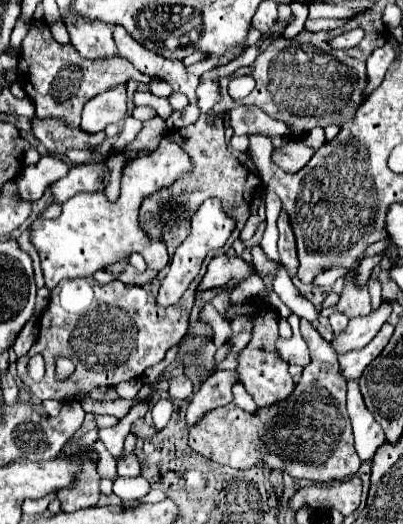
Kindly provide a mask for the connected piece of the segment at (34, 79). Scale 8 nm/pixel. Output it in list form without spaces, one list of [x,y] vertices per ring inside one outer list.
[[[32,26],[26,38],[20,44],[18,56],[18,82],[24,92],[36,106],[38,118],[62,118],[70,126],[80,124],[84,104],[96,94],[128,80],[148,85],[152,77],[138,72],[126,58],[108,56],[108,58],[84,58],[78,54],[74,44],[60,44],[54,40],[48,26]]]

